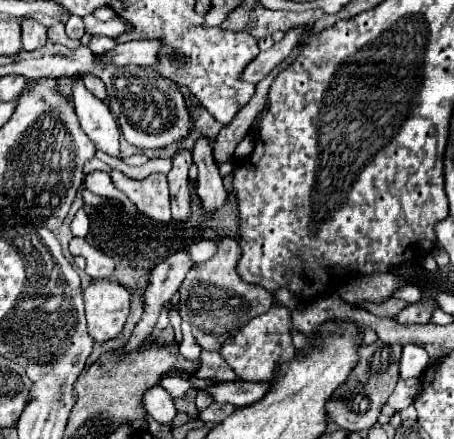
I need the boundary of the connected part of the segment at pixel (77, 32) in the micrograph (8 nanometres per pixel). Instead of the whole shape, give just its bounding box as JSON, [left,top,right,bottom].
[66,17,84,39]

